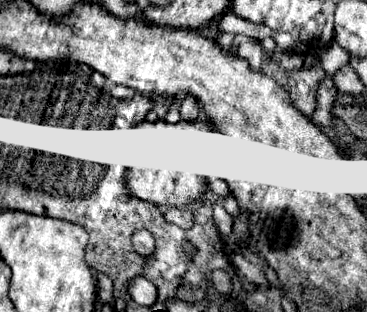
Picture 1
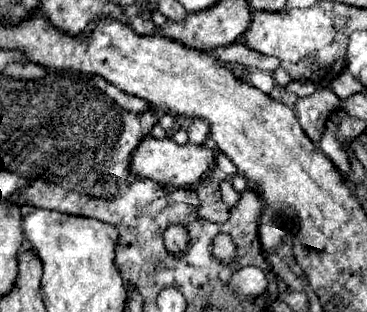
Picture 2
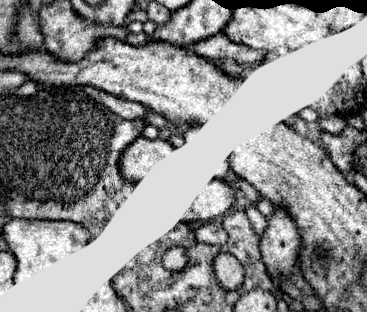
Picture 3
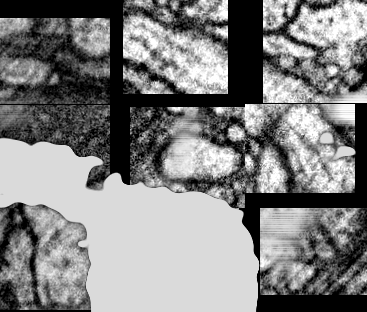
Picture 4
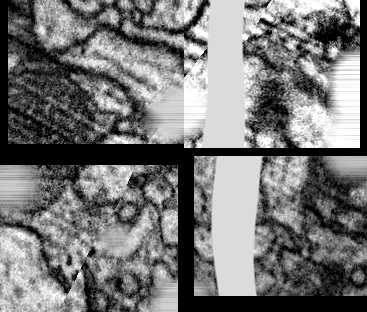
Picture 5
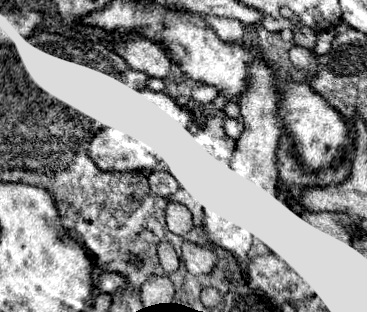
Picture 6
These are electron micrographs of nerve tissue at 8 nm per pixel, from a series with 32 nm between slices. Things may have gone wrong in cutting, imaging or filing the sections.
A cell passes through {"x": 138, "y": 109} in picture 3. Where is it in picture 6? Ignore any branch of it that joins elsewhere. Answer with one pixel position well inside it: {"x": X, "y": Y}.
{"x": 145, "y": 56}

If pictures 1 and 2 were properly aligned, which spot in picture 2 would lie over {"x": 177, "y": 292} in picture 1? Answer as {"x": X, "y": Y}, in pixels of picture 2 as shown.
{"x": 207, "y": 297}

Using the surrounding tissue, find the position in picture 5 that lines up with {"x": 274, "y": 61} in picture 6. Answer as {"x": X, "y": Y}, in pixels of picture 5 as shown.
{"x": 282, "y": 73}

